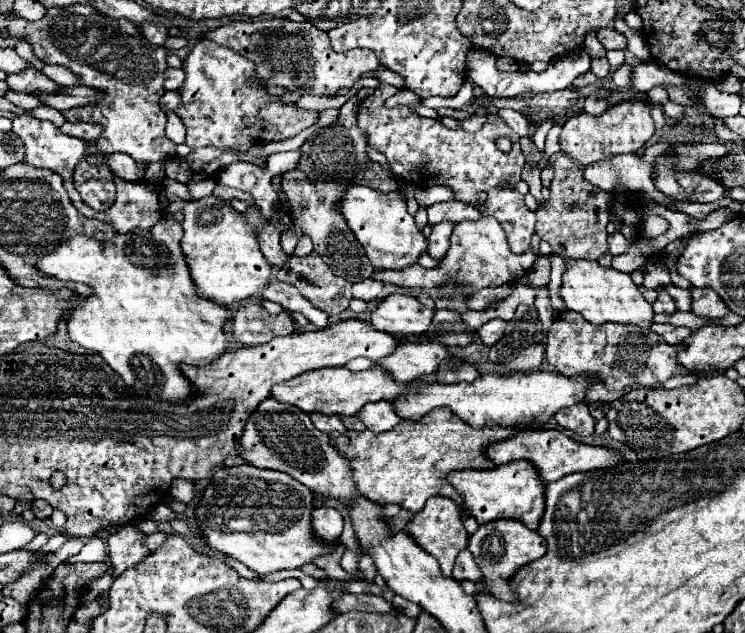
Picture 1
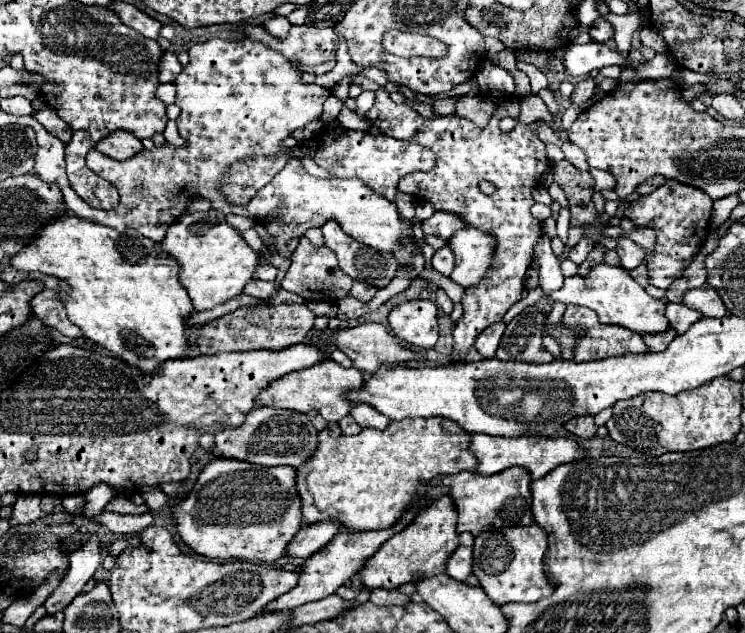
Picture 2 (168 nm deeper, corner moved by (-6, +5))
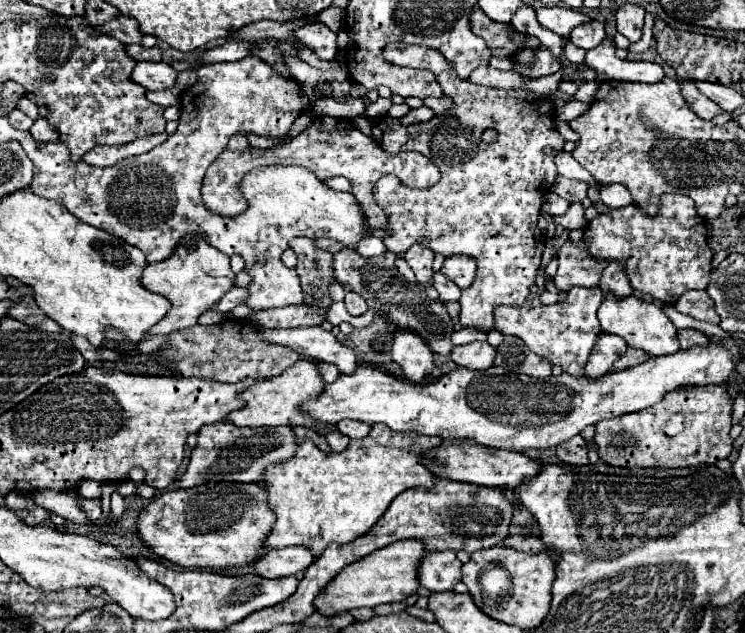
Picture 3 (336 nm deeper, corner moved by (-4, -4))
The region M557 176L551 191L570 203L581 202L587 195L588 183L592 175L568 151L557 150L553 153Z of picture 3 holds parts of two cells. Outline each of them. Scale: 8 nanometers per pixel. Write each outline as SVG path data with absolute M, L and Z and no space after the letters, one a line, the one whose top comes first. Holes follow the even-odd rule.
M557 150L553 153L554 162L557 168L557 174L568 179L582 180L586 184L593 180L592 175L584 169L581 163L576 161L575 157L568 151Z
M557 174L554 183L552 183L551 191L570 203L576 203L581 202L587 196L588 184L582 180L568 179Z

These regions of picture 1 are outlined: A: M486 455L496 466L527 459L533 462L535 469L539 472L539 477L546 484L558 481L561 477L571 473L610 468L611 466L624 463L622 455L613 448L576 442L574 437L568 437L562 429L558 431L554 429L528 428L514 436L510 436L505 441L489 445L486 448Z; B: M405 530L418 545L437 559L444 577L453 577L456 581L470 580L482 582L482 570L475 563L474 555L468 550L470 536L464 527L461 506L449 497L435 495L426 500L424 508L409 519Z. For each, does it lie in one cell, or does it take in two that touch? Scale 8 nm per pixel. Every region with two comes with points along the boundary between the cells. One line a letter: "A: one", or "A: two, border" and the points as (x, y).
A: one
B: two, border (467, 548), (455, 559), (451, 572), (453, 576)

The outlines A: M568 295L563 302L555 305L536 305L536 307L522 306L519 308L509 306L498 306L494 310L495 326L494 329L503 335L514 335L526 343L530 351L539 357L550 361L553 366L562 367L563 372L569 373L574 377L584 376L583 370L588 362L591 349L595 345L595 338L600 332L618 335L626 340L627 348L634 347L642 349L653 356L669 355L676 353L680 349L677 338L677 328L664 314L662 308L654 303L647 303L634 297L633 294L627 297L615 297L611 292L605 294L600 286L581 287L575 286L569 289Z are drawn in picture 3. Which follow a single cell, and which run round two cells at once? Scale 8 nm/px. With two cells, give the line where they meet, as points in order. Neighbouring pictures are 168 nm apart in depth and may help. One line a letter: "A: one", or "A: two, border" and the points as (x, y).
A: two, border (605, 294), (596, 311), (601, 331)

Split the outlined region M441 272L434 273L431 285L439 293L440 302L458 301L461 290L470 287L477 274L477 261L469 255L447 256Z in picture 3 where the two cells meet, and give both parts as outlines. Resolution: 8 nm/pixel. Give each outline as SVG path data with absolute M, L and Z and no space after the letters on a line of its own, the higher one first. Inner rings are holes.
M469 255L447 256L441 273L454 281L461 290L470 287L477 274L477 261Z
M434 273L431 280L431 285L434 285L436 291L439 293L440 302L458 301L461 296L461 289L456 286L454 281L448 279L443 273Z

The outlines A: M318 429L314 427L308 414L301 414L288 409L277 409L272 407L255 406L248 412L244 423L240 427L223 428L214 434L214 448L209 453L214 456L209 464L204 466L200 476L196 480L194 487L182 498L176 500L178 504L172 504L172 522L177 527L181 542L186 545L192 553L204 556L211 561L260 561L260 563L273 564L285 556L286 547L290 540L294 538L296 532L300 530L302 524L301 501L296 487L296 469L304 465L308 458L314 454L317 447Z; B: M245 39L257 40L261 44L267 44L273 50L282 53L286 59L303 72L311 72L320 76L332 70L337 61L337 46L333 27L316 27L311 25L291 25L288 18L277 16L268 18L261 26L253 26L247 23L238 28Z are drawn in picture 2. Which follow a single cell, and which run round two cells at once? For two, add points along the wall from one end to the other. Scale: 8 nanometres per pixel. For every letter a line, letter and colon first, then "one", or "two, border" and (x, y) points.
A: two, border (214, 459), (216, 457), (240, 459), (261, 466), (287, 464), (294, 468)
B: two, border (291, 25), (283, 39), (274, 37), (260, 26)

